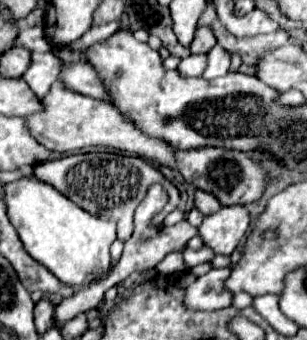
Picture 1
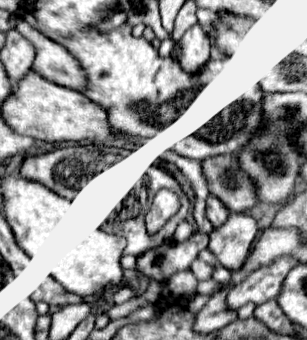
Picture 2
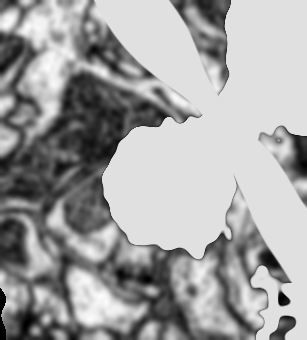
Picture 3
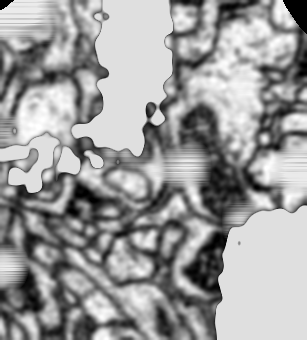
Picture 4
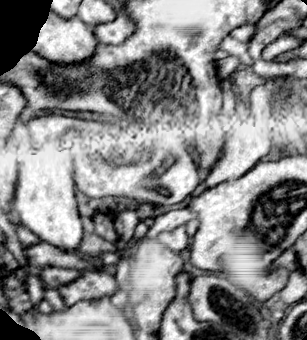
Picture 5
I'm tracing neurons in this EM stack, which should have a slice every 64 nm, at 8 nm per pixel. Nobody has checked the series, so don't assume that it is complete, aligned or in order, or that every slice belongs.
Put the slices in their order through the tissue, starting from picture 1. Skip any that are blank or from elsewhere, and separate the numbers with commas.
1, 2, 4, 5, 3

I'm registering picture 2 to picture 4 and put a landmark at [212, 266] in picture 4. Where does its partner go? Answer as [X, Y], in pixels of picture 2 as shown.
[269, 166]

